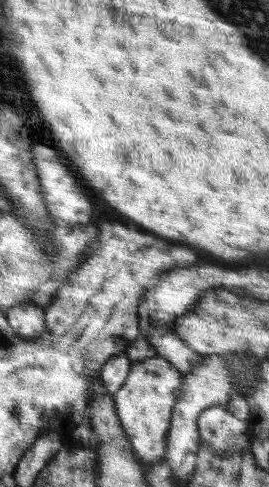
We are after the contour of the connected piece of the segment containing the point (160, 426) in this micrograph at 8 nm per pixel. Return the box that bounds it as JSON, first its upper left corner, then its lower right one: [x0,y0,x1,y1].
[114,356,183,463]

